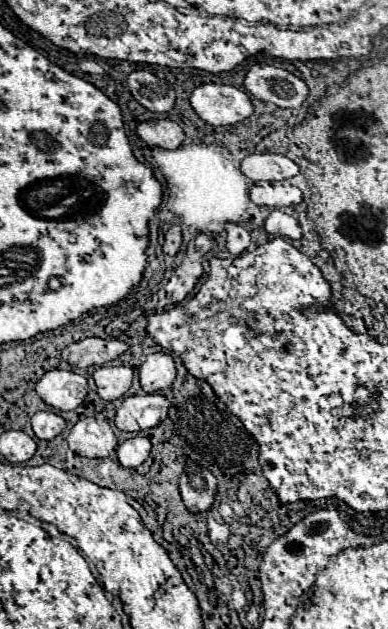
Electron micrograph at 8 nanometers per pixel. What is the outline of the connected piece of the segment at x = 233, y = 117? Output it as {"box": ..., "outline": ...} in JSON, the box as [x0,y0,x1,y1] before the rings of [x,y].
{"box":[191,83,253,125],"outline":[[[205,83],[191,93],[191,107],[211,125],[233,125],[253,113],[253,103],[243,89],[223,83]]]}

